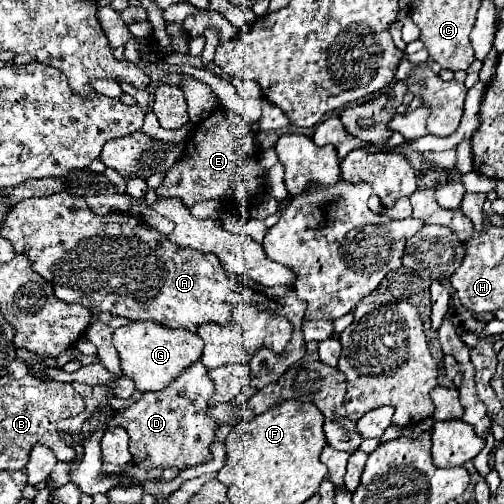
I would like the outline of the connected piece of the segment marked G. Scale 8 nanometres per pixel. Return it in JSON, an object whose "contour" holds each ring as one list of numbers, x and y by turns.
{"contour":[[129,322,113,332,113,344,121,358,121,370,123,376,131,378,135,382,135,388,141,392,159,390,165,388,173,376,177,376,181,370,191,366,201,358,201,338,193,330,169,330,155,322]]}

